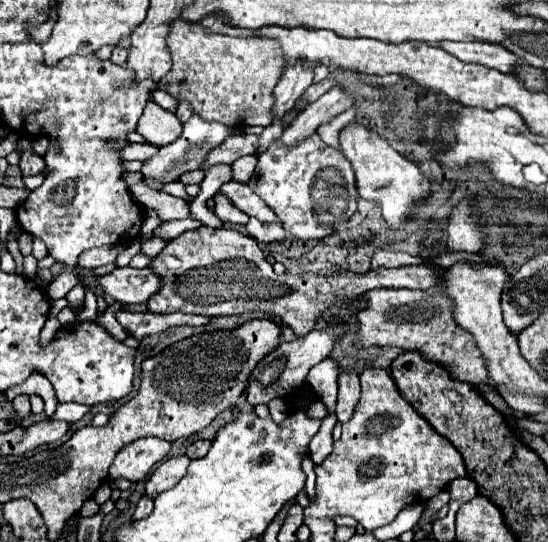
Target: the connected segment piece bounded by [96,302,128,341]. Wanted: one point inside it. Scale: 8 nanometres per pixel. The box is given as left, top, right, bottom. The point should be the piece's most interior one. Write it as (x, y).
(107, 320)

